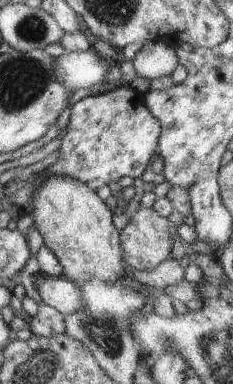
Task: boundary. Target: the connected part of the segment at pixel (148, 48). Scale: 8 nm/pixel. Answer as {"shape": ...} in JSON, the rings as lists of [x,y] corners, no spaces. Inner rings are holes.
{"shape":[[[161,40],[146,41],[133,57],[133,66],[137,76],[148,79],[159,79],[171,75],[179,65],[176,49]]]}

